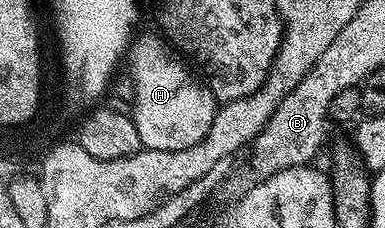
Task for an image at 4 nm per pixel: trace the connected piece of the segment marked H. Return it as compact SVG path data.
M158 36L138 37L130 46L129 59L131 81L135 84L133 116L140 146L157 151L181 151L201 143L215 118L215 97L187 74L188 66L178 56L167 54L168 46Z

